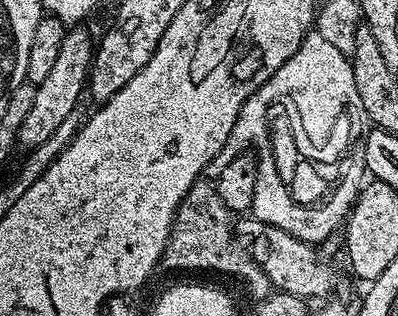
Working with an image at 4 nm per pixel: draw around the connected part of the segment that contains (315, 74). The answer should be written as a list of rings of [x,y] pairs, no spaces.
[[[309,31],[302,39],[298,51],[290,55],[290,59],[286,59],[286,63],[282,63],[282,67],[278,67],[276,74],[265,85],[258,87],[258,91],[254,91],[250,99],[246,99],[246,103],[258,103],[260,109],[256,111],[258,111],[260,123],[264,123],[264,105],[280,91],[294,93],[310,131],[308,137],[312,145],[290,145],[290,147],[302,147],[292,151],[304,151],[312,157],[336,157],[344,149],[350,121],[340,121],[340,119],[368,117],[362,107],[362,99],[358,99],[358,87],[354,87],[354,71],[349,54],[338,51],[338,47],[322,39],[322,35],[315,31]]]

